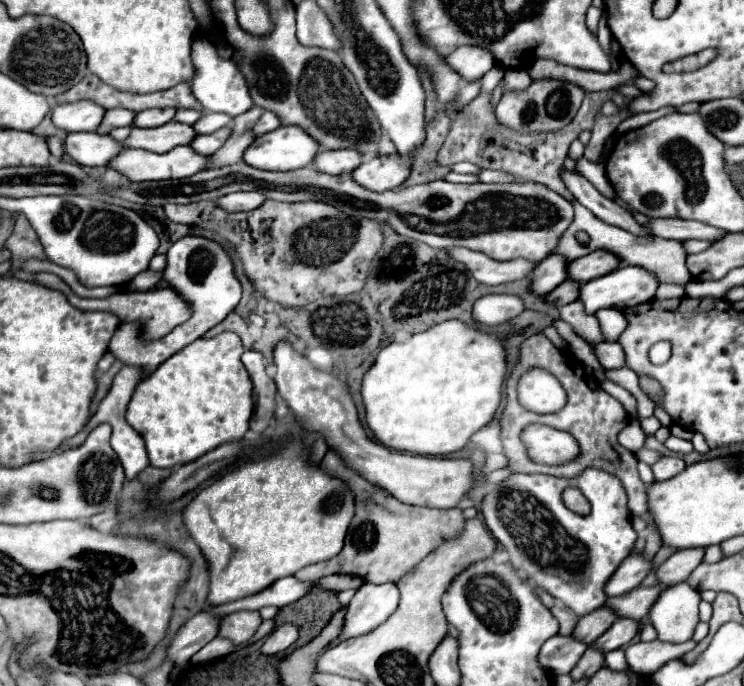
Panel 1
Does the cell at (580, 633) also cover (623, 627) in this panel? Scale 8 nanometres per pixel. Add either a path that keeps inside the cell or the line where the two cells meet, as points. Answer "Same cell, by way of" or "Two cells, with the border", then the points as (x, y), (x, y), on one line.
Two cells, with the border (593, 646), (593, 643), (605, 631), (608, 631), (619, 617)

